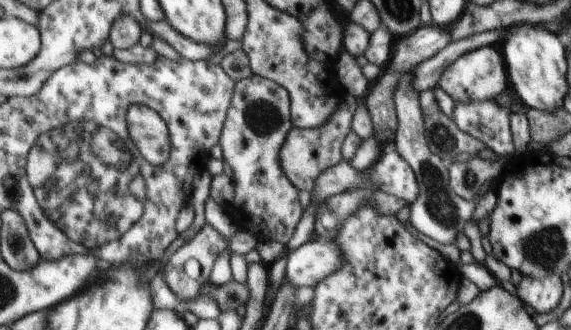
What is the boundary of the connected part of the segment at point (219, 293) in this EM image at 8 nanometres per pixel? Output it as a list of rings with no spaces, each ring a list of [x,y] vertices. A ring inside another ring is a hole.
[[[232,279],[223,285],[207,281],[200,287],[201,296],[209,296],[217,302],[222,312],[236,311],[248,301],[247,285]]]

